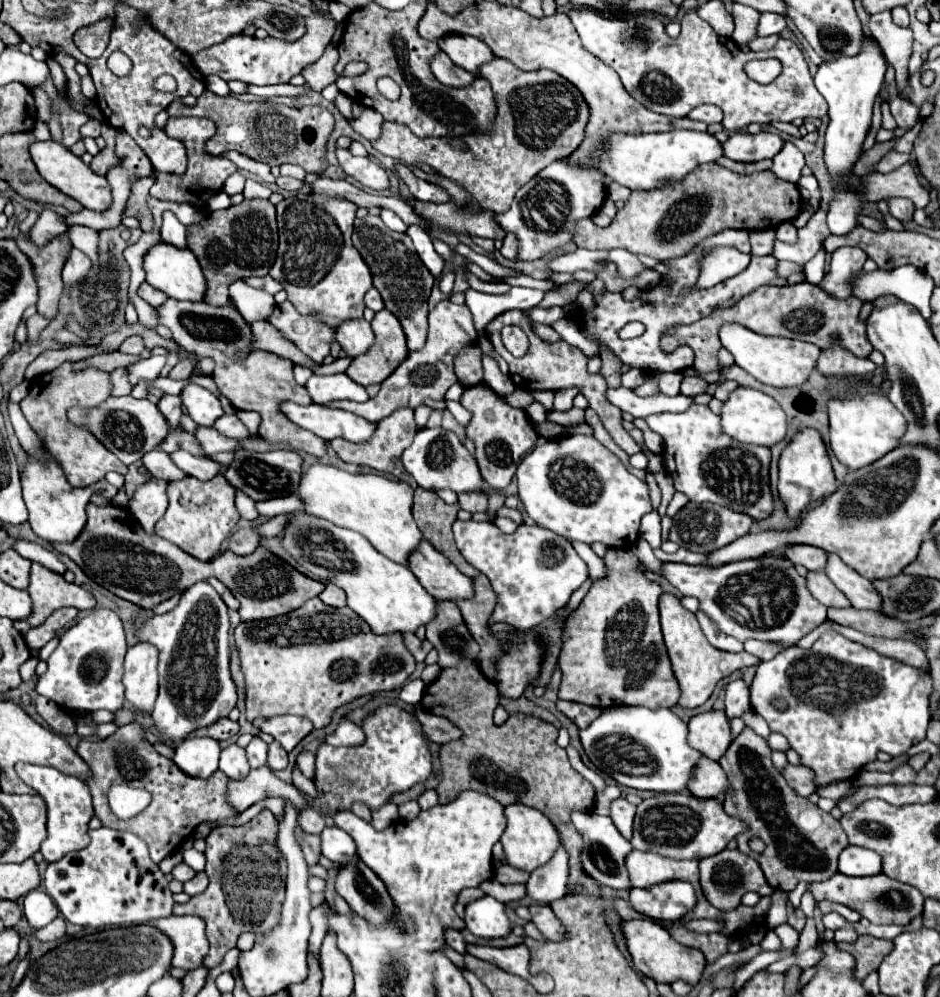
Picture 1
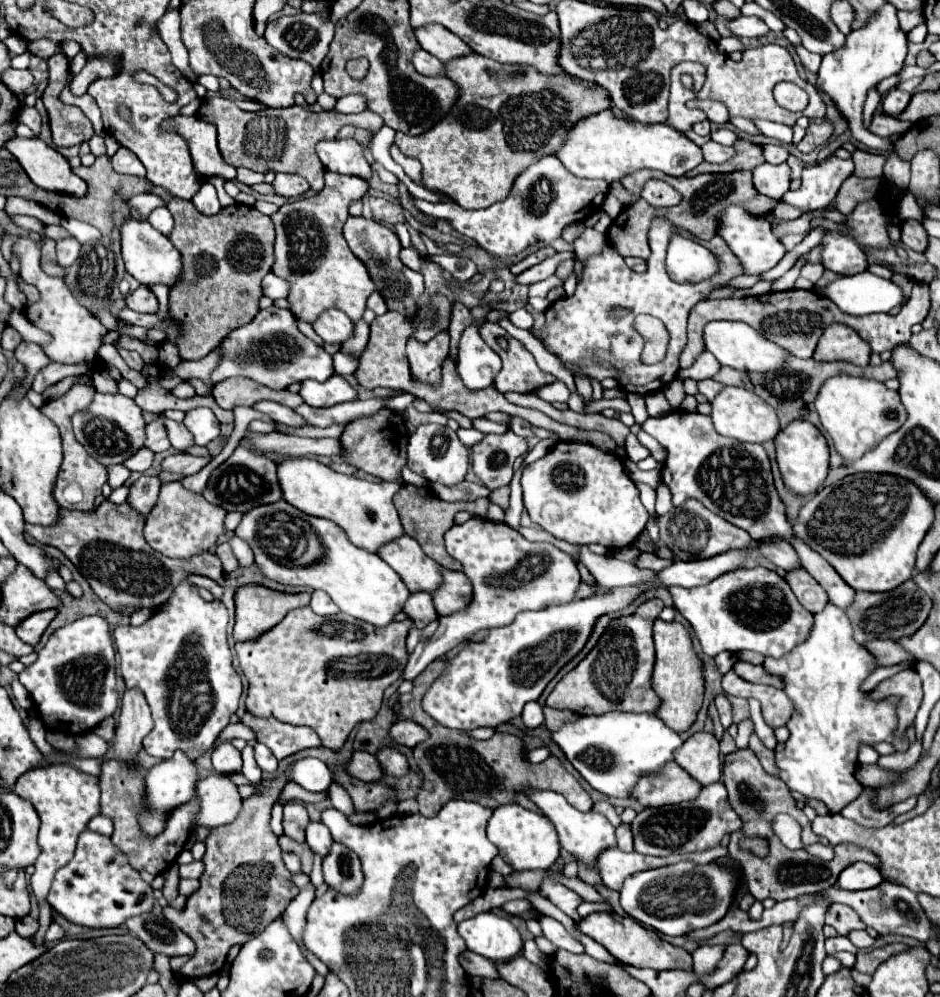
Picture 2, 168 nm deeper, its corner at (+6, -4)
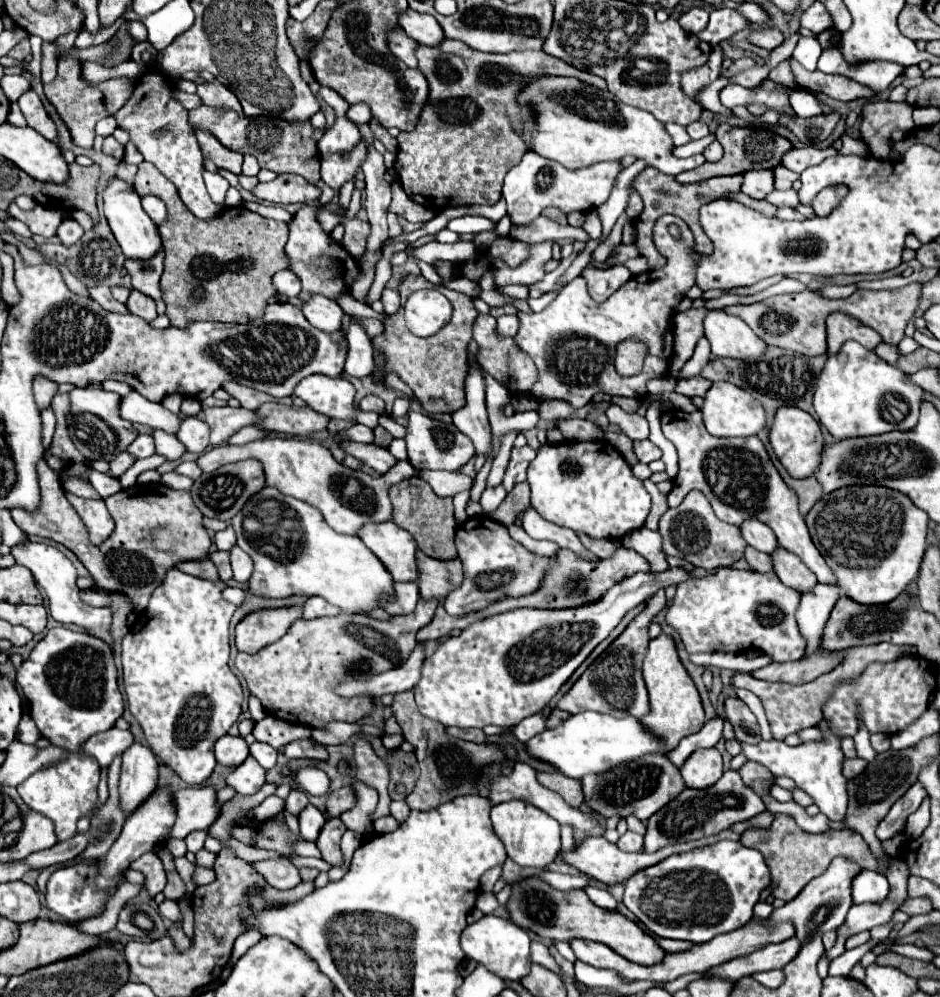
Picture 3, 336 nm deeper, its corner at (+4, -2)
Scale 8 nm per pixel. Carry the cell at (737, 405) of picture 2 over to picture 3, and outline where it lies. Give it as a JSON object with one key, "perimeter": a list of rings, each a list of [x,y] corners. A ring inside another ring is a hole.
{"perimeter":[[[718,381],[710,387],[700,411],[704,413],[708,433],[714,437],[750,437],[758,435],[758,431],[766,427],[766,411],[762,409],[762,403],[758,403],[746,389],[726,381]]]}

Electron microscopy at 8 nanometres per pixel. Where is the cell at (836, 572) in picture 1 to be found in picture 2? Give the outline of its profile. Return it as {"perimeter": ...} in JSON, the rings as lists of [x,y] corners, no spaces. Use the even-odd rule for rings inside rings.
{"perimeter":[[[680,409],[662,417],[648,417],[642,429],[666,447],[668,457],[662,469],[662,483],[668,485],[674,505],[680,505],[686,499],[694,497],[714,515],[748,531],[750,537],[756,541],[766,537],[780,537],[788,541],[796,549],[800,557],[800,565],[828,593],[830,603],[842,609],[846,609],[852,603],[854,599],[852,587],[848,587],[844,579],[836,575],[836,569],[828,561],[816,555],[816,551],[812,551],[802,539],[796,539],[796,535],[792,535],[792,525],[786,519],[784,501],[776,493],[772,471],[770,471],[770,459],[762,445],[744,443],[744,449],[742,449],[742,443],[740,443],[740,451],[734,451],[738,441],[720,437],[714,431],[708,415],[688,413]],[[720,449],[726,449],[726,451],[720,451]]]}

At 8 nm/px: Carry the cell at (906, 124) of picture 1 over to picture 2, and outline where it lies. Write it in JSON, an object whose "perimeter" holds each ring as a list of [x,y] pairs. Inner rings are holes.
{"perimeter":[[[890,89],[888,93],[886,93],[886,97],[882,99],[882,109],[884,109],[884,113],[886,115],[900,115],[904,109],[906,109],[906,105],[910,103],[910,93],[906,93],[906,91],[900,91],[900,89]]]}

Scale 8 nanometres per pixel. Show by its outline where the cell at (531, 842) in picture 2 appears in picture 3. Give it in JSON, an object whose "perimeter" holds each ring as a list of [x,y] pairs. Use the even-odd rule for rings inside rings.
{"perimeter":[[[506,801],[506,803],[498,803],[492,807],[492,827],[494,827],[494,833],[496,837],[504,843],[506,847],[506,853],[508,857],[522,865],[522,867],[538,867],[538,869],[544,869],[548,867],[556,855],[560,853],[560,825],[556,819],[552,819],[548,813],[544,813],[542,809],[530,805],[530,803],[524,803],[524,801]]]}

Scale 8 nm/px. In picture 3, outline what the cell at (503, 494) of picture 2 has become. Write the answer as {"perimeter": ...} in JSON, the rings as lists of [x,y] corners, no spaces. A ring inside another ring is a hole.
{"perimeter":[[[524,481],[524,483],[518,483],[506,495],[506,499],[500,503],[500,507],[492,513],[492,517],[496,521],[500,521],[502,525],[512,525],[516,521],[516,517],[520,517],[520,513],[526,511],[528,505],[530,505],[530,487]]]}

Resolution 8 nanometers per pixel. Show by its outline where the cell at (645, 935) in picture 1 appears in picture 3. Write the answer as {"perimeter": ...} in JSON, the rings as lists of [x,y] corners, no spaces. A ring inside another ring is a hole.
{"perimeter":[[[522,879],[514,885],[506,907],[510,911],[510,921],[514,921],[522,929],[530,929],[546,939],[570,941],[570,939],[578,937],[578,939],[598,941],[638,965],[656,965],[666,957],[666,951],[660,949],[656,937],[648,935],[644,929],[638,927],[638,923],[630,921],[622,913],[606,911],[606,909],[594,905],[580,889],[562,893],[542,881]]]}

